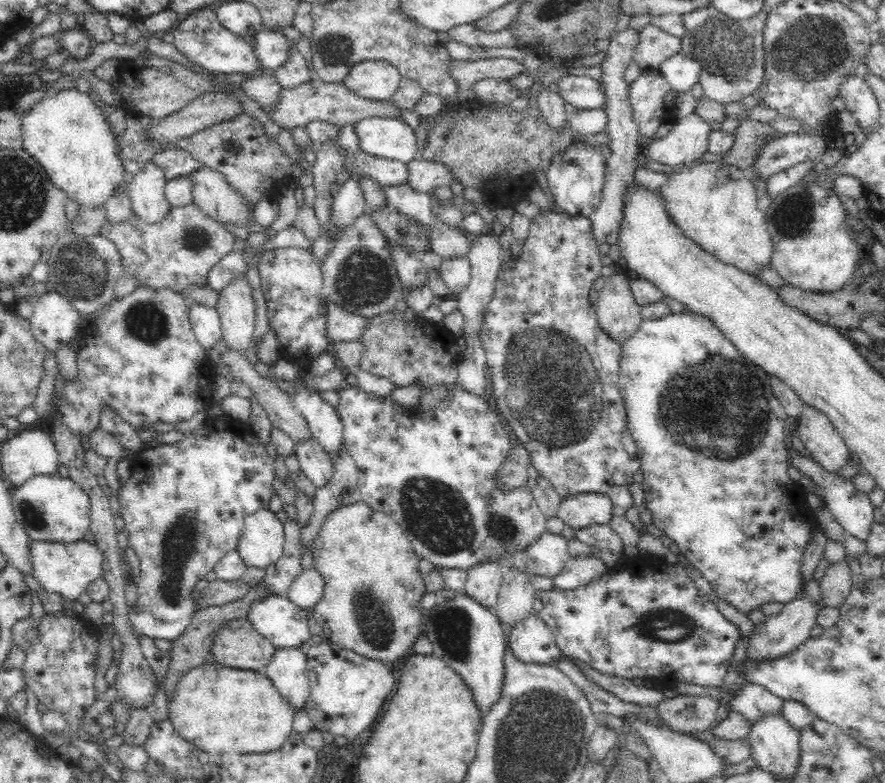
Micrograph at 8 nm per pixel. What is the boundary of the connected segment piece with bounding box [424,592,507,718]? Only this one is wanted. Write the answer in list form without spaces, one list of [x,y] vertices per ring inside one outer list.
[[[457,592],[448,602],[436,604],[434,608],[426,610],[424,634],[433,645],[433,656],[440,658],[462,677],[474,697],[474,702],[478,705],[479,715],[482,718],[486,716],[494,702],[502,696],[502,680],[504,680],[504,672],[506,672],[504,658],[507,645],[502,623],[498,620],[496,613],[482,606],[477,600],[472,600],[463,592]]]

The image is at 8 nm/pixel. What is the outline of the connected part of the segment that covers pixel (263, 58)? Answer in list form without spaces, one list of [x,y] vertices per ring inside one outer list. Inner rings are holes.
[[[263,29],[253,34],[257,58],[266,69],[276,71],[291,58],[291,44],[284,33]]]

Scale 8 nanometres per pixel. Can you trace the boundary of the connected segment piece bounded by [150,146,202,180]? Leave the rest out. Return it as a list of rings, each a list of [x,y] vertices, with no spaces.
[[[163,146],[160,152],[156,152],[150,161],[154,161],[157,166],[164,170],[167,180],[190,175],[202,167],[189,152],[170,146]]]

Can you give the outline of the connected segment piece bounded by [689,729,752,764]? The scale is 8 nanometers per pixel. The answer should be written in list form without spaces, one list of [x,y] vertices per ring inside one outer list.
[[[710,729],[699,733],[694,731],[689,735],[709,744],[718,756],[725,759],[726,764],[738,764],[738,762],[750,758],[752,754],[752,747],[750,747],[748,739],[731,741],[718,738]]]

